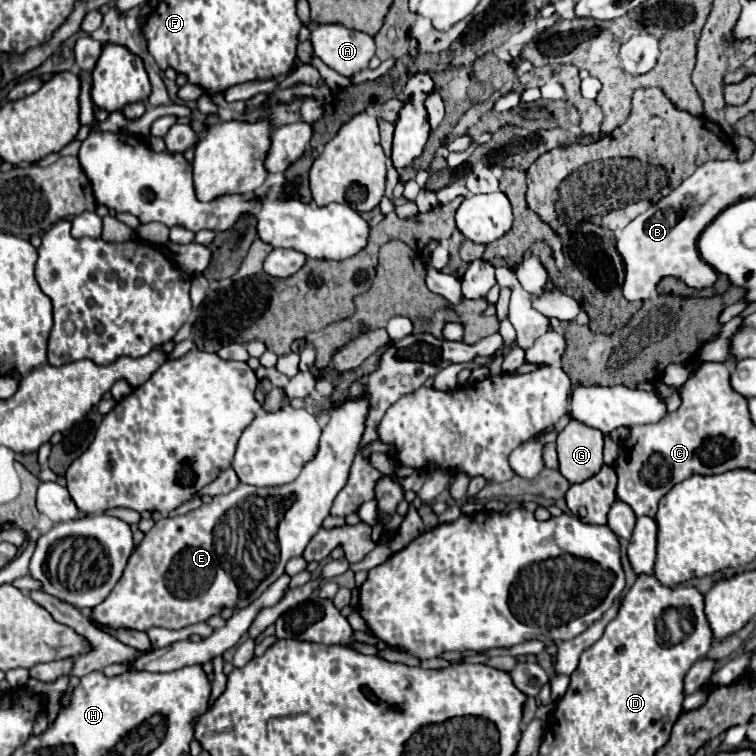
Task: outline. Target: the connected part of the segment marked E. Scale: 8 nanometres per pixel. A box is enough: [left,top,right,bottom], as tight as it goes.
[90,395,370,629]

